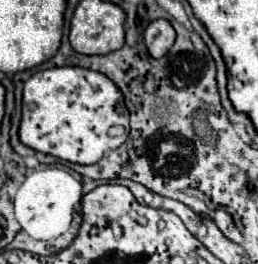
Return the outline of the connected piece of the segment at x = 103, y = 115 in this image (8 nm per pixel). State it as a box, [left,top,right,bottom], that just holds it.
[21,67,129,163]

